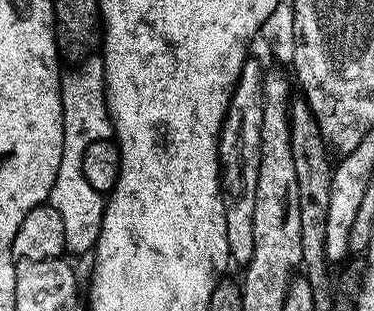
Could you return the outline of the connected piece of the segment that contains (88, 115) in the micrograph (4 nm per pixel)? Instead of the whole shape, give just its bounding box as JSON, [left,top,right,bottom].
[48,56,113,254]

